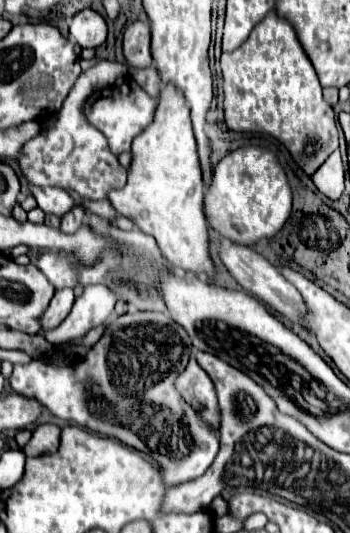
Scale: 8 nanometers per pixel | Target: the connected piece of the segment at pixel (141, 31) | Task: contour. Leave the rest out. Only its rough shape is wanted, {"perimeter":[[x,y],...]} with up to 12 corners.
{"perimeter":[[133,22],[123,36],[129,66],[149,68],[149,22]]}

